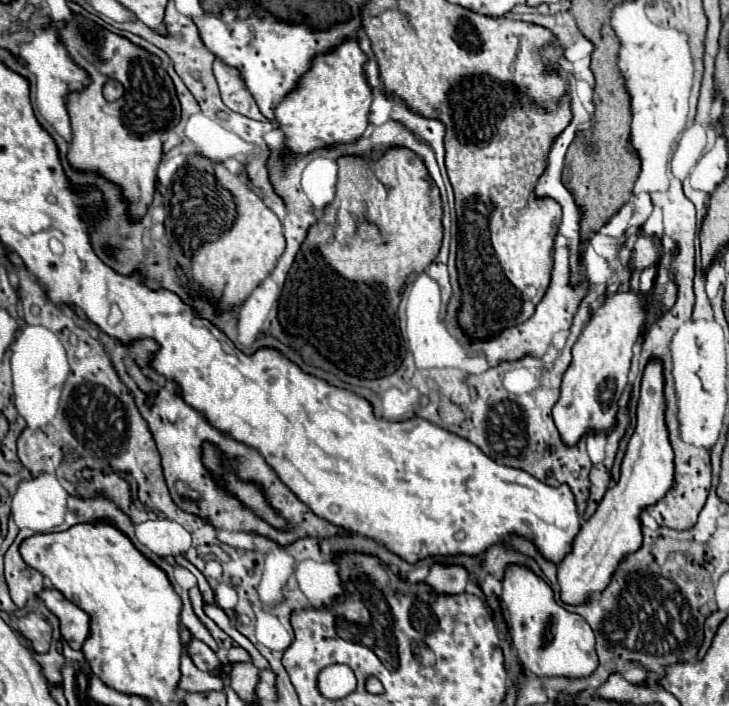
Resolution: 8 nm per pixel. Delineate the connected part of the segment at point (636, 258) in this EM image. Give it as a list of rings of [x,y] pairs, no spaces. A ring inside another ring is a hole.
[[[642,233],[638,235],[634,249],[632,249],[632,269],[646,269],[654,261],[660,263],[660,245],[656,243],[654,237],[644,237]]]

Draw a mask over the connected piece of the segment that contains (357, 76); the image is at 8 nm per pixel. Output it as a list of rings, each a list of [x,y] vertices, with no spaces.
[[[346,41],[328,55],[314,59],[310,71],[298,87],[276,107],[276,123],[284,133],[284,147],[294,155],[306,155],[316,149],[348,145],[362,137],[368,127],[372,89],[364,75],[366,55],[356,41]]]

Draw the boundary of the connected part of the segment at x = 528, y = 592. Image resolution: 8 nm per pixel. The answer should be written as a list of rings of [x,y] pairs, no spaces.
[[[510,565],[506,569],[502,581],[502,601],[510,611],[508,629],[512,635],[512,643],[518,651],[518,659],[524,669],[534,675],[584,675],[588,677],[596,669],[596,651],[594,651],[594,635],[588,623],[580,619],[580,615],[568,613],[562,603],[554,601],[554,593],[550,585],[536,577],[526,567]]]

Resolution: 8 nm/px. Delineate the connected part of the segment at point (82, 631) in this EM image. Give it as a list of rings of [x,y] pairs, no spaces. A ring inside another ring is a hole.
[[[44,589],[40,599],[60,619],[62,637],[70,643],[72,649],[80,649],[88,637],[88,615],[74,603],[68,603],[68,599],[64,599],[64,595],[60,595],[56,589]]]

